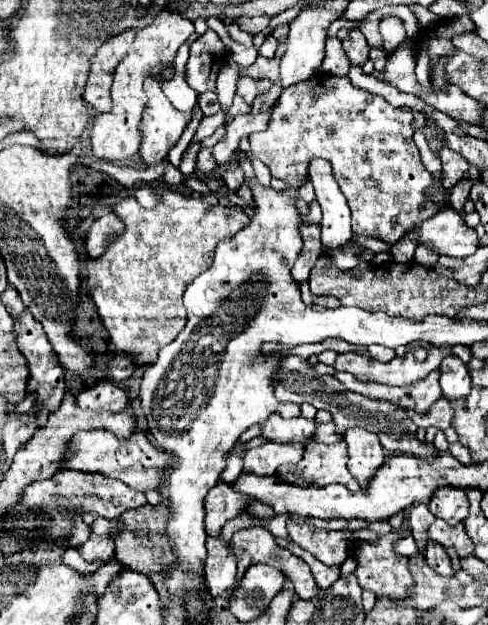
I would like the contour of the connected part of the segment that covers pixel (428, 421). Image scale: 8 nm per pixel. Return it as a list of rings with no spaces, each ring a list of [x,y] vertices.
[[[439,398],[439,400],[435,402],[433,410],[429,410],[427,414],[417,414],[417,412],[413,412],[413,410],[405,410],[405,408],[401,408],[401,410],[409,414],[411,422],[413,422],[417,428],[437,426],[439,430],[445,430],[445,428],[451,426],[453,416],[455,416],[455,412],[453,412],[449,400],[445,400],[445,398]]]

